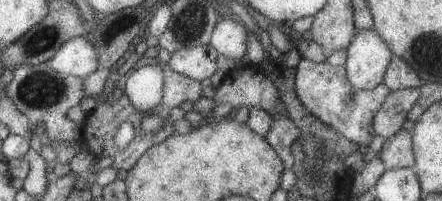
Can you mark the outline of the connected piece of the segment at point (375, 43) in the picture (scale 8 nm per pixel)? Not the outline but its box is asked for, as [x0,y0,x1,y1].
[346,29,392,89]

